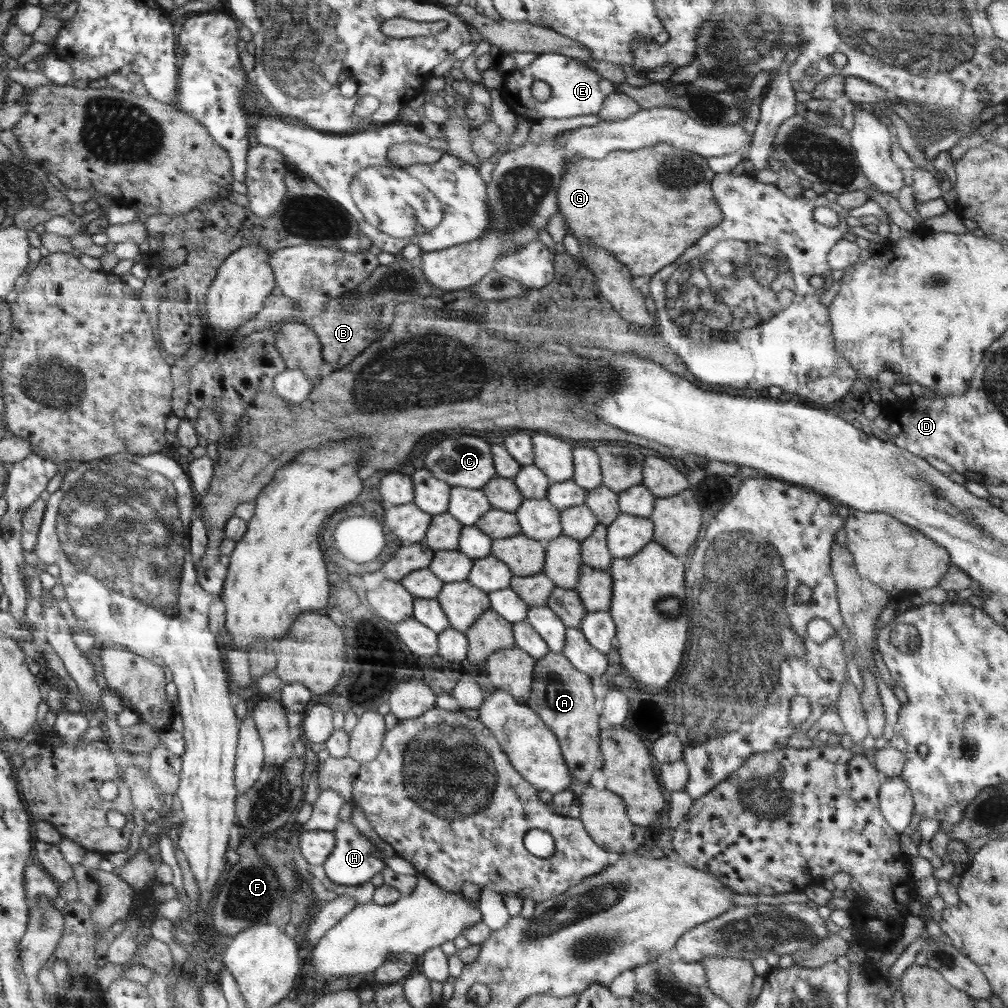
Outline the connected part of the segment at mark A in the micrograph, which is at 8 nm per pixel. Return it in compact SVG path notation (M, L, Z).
M548 651L537 659L531 693L526 704L545 722L558 737L561 753L570 776L588 783L592 774L601 769L602 758L598 727L598 712L594 707L591 675L576 670L562 654Z

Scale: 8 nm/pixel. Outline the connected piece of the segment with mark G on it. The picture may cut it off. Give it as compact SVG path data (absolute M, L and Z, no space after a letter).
M666 142L638 150L614 150L604 158L581 158L573 162L561 175L556 192L557 206L566 220L567 233L578 238L580 244L590 242L610 250L618 262L630 266L633 277L652 276L674 262L702 234L716 229L723 219L721 208L710 190L715 174L708 166L707 157L674 148Z

